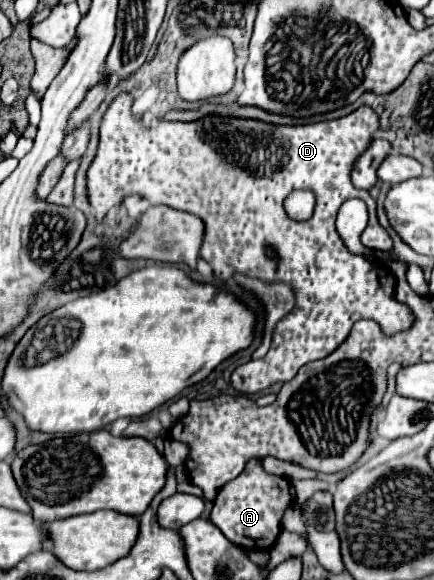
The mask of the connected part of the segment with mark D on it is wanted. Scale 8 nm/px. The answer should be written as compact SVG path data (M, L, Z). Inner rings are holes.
M120 93L110 109L106 111L104 119L102 119L102 125L100 125L100 145L98 145L98 151L96 151L96 157L88 169L88 195L90 195L90 205L92 205L92 213L96 215L96 219L100 221L114 205L122 203L124 197L132 195L132 193L138 193L146 199L150 199L152 205L168 205L168 207L174 207L174 209L180 209L180 211L188 211L192 215L198 215L202 221L206 221L206 235L204 235L204 243L202 243L202 249L200 249L200 255L202 259L206 259L212 269L214 269L214 275L222 281L226 281L228 277L232 277L234 273L244 273L244 275L250 275L250 277L264 277L264 281L292 281L292 285L296 285L296 307L276 325L274 329L274 337L272 337L272 347L270 351L266 353L264 359L260 361L248 361L246 365L240 365L234 373L232 373L232 387L240 393L246 393L246 395L254 395L254 393L262 393L266 391L272 383L276 381L290 381L296 377L298 369L310 361L316 361L316 359L324 359L328 357L332 351L338 349L338 345L348 337L350 329L352 329L352 323L360 321L360 319L372 319L376 323L380 323L380 327L386 331L386 333L396 333L398 329L408 329L408 325L412 325L412 313L408 313L406 305L398 303L396 297L394 297L394 287L396 287L396 281L392 277L390 271L386 269L380 269L380 267L374 267L372 263L368 263L364 257L358 257L358 255L352 255L344 245L342 245L342 239L338 237L338 231L334 227L334 221L336 221L336 213L340 209L340 205L352 197L358 197L362 199L368 207L370 207L370 223L368 227L364 229L362 233L362 243L370 249L376 249L376 251L390 251L392 247L392 239L390 235L380 227L378 219L376 219L376 203L374 199L368 195L368 191L364 189L356 189L350 181L350 169L354 165L354 161L360 157L360 153L364 149L368 149L370 141L372 141L372 133L378 129L378 117L376 113L372 113L372 109L368 107L360 107L358 111L354 111L352 115L348 117L342 117L342 119L336 119L336 121L324 121L324 123L312 123L312 125L296 125L296 127L270 127L266 123L258 123L258 121L248 121L248 119L222 119L222 117L204 117L200 121L194 121L194 123L170 123L170 121L158 121L158 127L156 129L142 129L142 123L136 121L136 117L132 115L132 97L128 93ZM294 189L312 189L316 193L316 209L314 209L314 215L312 219L308 221L292 221L286 211L284 211L284 199L290 191ZM270 245L276 245L278 247L278 259L280 261L266 261L266 247Z

